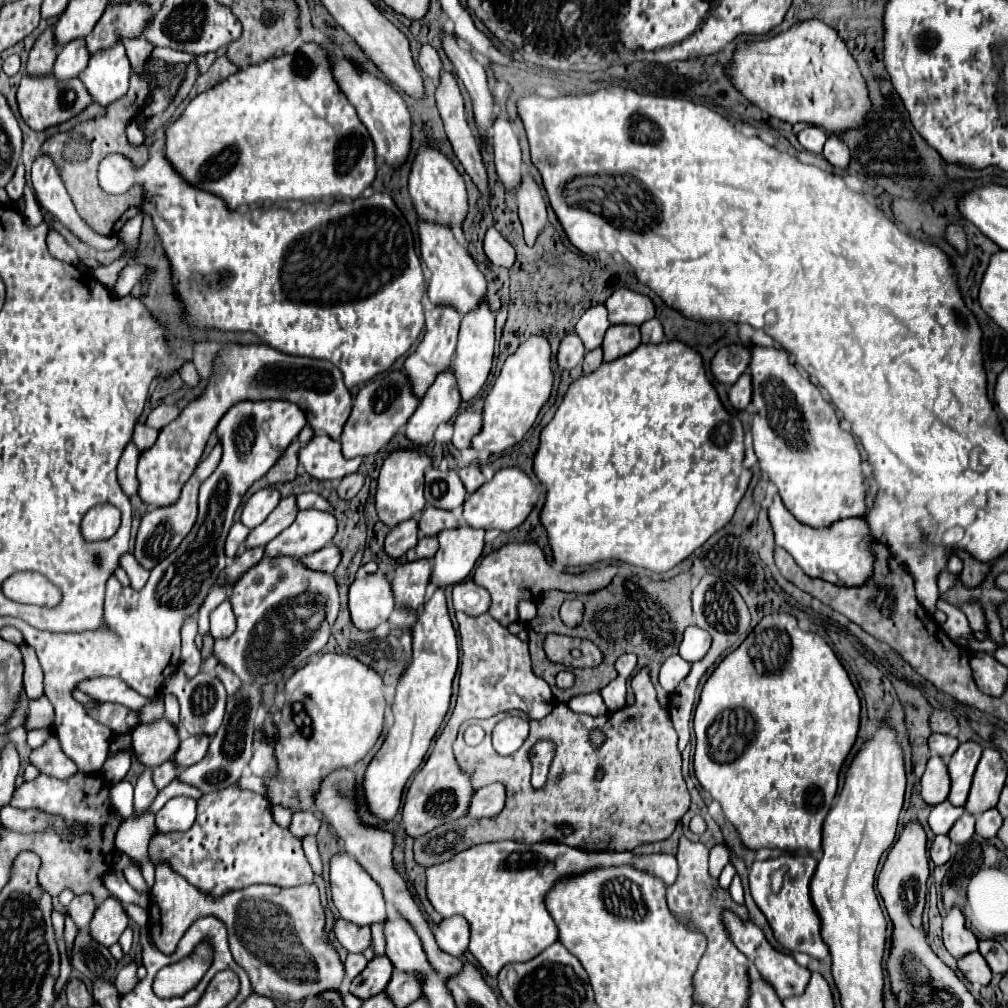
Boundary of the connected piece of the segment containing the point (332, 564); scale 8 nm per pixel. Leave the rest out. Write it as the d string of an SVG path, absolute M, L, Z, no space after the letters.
M329 544L329 546L321 548L319 552L313 552L311 556L303 556L301 560L303 560L303 564L307 564L307 568L315 568L321 572L333 572L341 560L341 554L335 544Z

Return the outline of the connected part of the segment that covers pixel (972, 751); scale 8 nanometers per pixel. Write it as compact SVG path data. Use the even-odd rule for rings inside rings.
M965 742L961 744L955 754L951 756L947 768L951 776L951 792L949 792L949 802L955 806L965 806L969 788L971 788L971 778L977 768L977 762L981 758L983 748L977 742Z

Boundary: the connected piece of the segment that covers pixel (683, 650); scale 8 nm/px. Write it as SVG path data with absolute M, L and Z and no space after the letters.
M689 626L683 634L679 656L687 662L697 662L709 652L709 648L711 648L711 636L697 626Z

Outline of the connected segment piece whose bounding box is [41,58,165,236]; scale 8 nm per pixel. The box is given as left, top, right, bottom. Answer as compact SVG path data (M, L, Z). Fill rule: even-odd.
M147 60L147 66L145 66L145 76L131 76L131 86L129 86L129 92L127 96L123 98L125 102L117 100L113 104L107 106L107 112L103 116L99 116L97 120L93 122L85 122L85 124L79 124L75 126L73 130L69 132L61 132L61 134L55 134L51 136L43 146L41 146L41 154L47 154L53 158L57 170L59 170L59 176L63 178L65 182L65 188L67 192L71 194L73 202L75 202L75 208L77 212L81 214L81 218L99 234L117 234L117 222L125 222L125 218L135 210L135 216L137 214L143 214L143 188L139 188L139 184L135 184L129 192L125 194L119 194L119 196L113 196L113 194L107 194L101 190L101 186L97 184L97 166L99 162L107 156L107 154L113 154L113 152L121 152L121 154L135 154L135 164L137 166L143 166L147 160L149 160L149 154L147 154L147 148L141 148L141 146L133 146L129 144L127 136L125 136L125 126L127 126L127 120L137 116L141 112L141 106L145 104L143 96L147 98L149 94L149 76L157 72L159 66L163 66L165 62L155 62L155 60Z

